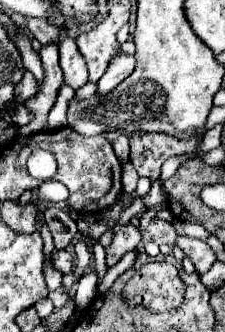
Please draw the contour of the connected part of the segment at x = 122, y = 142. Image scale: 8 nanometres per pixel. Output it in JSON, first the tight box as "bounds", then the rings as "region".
{"bounds":[113,136,130,164],"region":[[[121,136],[113,142],[113,149],[122,164],[130,160],[130,141],[126,136]]]}

